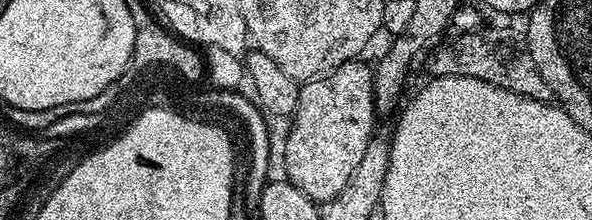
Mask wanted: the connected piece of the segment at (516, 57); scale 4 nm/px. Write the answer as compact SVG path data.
M485 25L476 31L463 31L454 36L454 39L446 38L438 42L428 52L430 76L475 77L496 87L511 89L511 93L519 93L523 97L543 100L550 98L547 81L543 81L535 65L535 57L531 57L529 40L522 32L520 35L513 27Z

